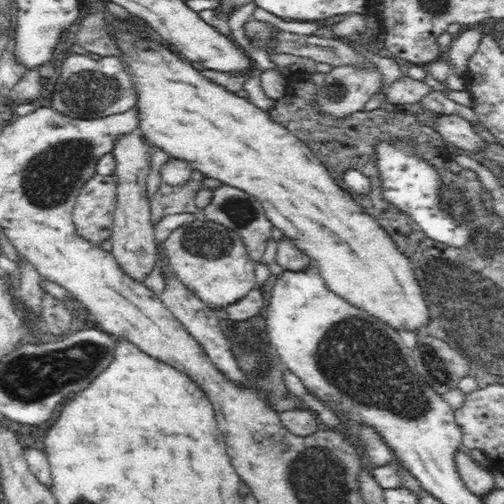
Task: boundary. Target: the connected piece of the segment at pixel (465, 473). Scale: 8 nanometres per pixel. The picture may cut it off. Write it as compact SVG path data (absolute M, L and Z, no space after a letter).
M464 448L454 454L454 460L460 478L475 495L484 498L495 486L494 477L481 467Z

